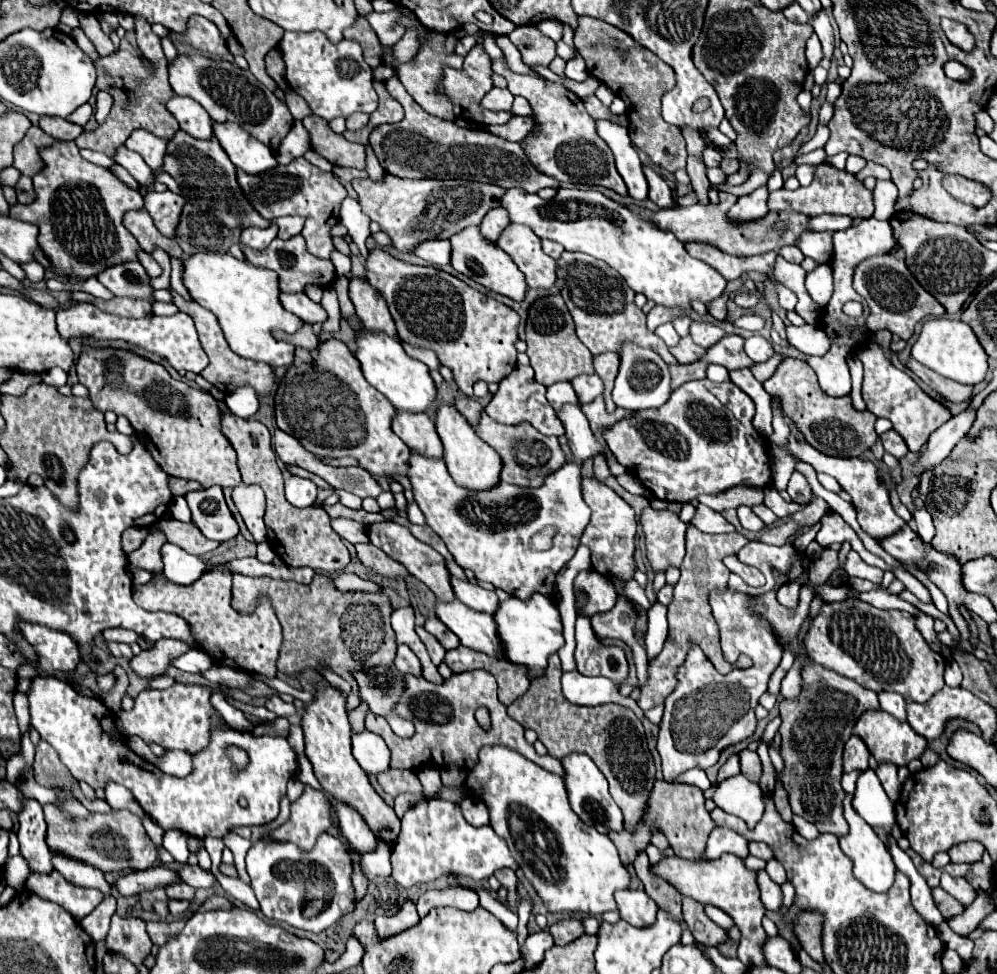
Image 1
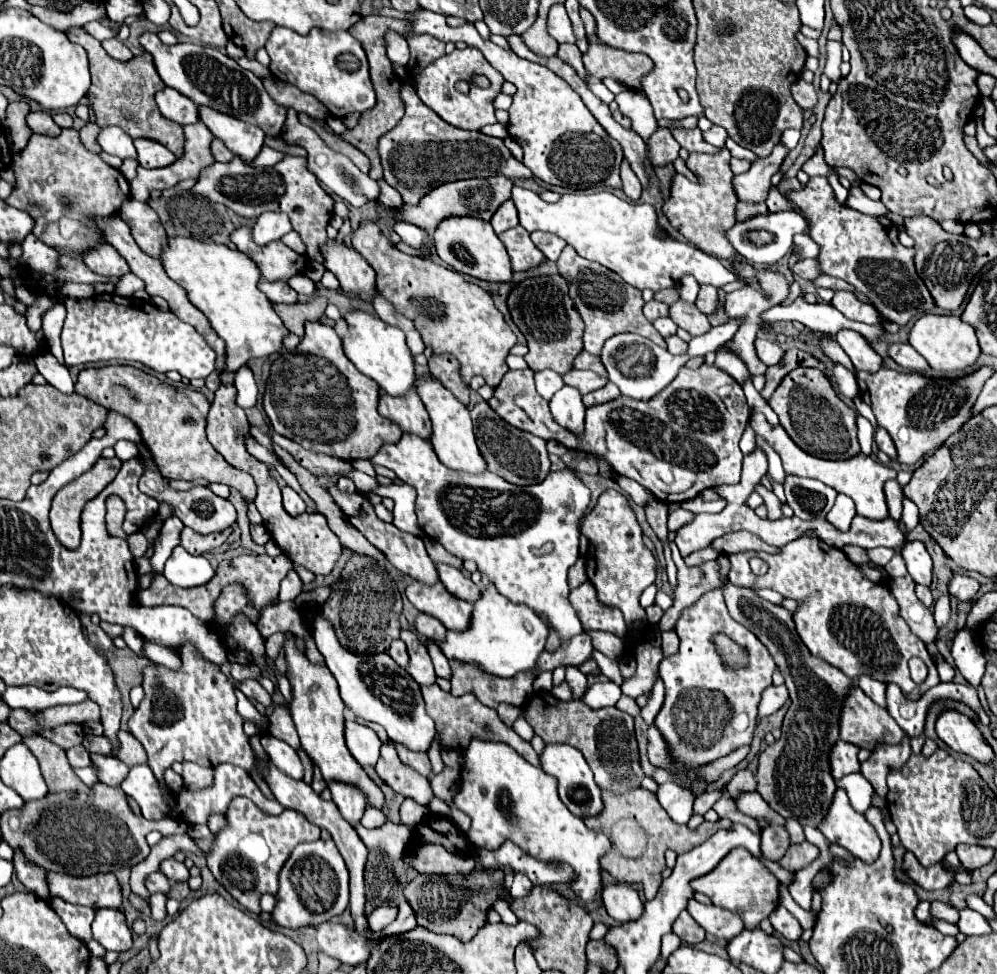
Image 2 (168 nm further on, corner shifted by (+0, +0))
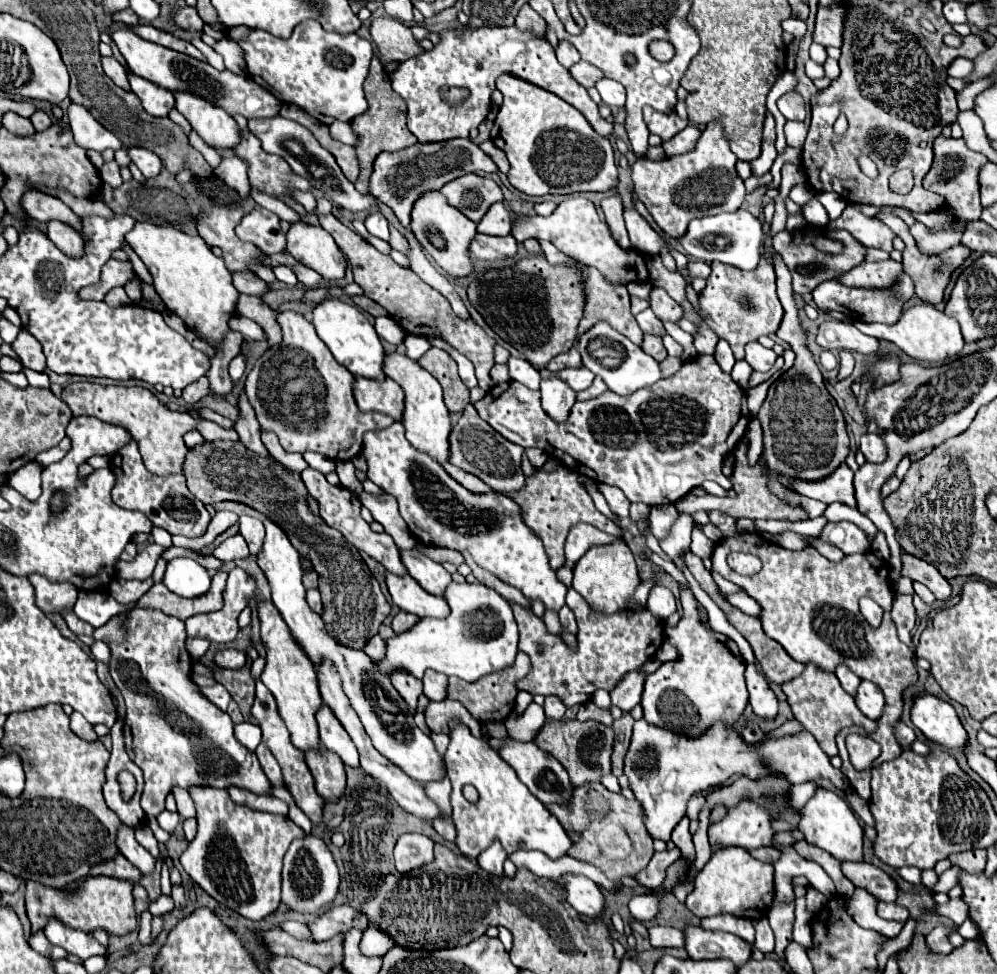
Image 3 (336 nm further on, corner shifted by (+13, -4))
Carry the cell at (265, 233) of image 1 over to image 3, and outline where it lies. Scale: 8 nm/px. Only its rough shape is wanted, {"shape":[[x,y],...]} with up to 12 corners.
{"shape":[[252,208],[236,226],[238,238],[272,256],[286,250],[280,218]]}

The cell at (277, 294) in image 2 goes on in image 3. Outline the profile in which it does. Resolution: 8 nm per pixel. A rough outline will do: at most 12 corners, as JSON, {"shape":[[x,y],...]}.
{"shape":[[252,272],[232,274],[232,284],[242,294],[262,296],[268,284]]}

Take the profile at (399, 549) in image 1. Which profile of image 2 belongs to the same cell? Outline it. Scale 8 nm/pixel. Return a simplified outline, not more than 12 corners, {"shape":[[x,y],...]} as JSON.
{"shape":[[329,494],[397,570],[429,584],[437,568],[419,536],[379,520],[363,494]]}

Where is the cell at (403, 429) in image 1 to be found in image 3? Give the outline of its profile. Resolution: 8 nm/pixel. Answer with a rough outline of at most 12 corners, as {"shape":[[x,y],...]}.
{"shape":[[354,378],[362,412],[382,412],[402,420],[404,394],[392,380]]}

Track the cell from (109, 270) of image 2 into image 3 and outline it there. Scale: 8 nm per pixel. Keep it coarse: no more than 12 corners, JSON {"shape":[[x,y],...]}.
{"shape":[[48,222],[48,238],[68,256],[84,252],[82,236],[64,222]]}

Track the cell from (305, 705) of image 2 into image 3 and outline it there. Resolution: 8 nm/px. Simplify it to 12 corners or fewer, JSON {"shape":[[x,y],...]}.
{"shape":[[258,600],[266,666],[292,744],[318,748],[314,664],[272,602]]}

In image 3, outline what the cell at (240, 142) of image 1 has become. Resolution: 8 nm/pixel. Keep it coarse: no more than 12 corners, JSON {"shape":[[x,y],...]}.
{"shape":[[190,92],[176,110],[208,146],[230,150],[240,128],[226,110]]}

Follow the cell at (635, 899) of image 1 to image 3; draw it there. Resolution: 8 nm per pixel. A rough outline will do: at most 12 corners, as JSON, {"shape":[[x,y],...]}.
{"shape":[[564,874],[566,902],[576,912],[600,916],[604,896],[592,880]]}

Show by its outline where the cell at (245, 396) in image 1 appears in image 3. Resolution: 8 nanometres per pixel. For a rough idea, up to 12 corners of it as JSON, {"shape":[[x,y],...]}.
{"shape":[[238,354],[230,362],[230,376],[238,382],[244,374],[248,356]]}

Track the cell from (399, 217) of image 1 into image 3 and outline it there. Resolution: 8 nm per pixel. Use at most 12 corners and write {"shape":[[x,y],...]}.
{"shape":[[460,176],[440,192],[472,222],[504,200],[494,180]]}

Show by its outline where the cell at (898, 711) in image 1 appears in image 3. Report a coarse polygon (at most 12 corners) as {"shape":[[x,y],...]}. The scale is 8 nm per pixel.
{"shape":[[844,664],[834,674],[848,694],[856,692],[860,678]]}

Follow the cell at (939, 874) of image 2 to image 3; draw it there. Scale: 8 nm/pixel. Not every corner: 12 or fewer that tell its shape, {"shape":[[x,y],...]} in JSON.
{"shape":[[842,862],[856,888],[882,902],[896,900],[896,884],[866,862]]}

